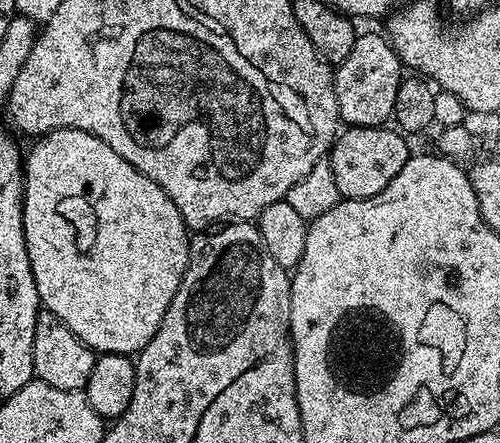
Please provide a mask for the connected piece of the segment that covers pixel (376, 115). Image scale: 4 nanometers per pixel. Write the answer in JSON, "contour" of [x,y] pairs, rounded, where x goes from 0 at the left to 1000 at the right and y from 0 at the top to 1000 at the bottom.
{"contour":[[[716,77],[702,120],[684,142],[672,144],[666,199],[674,221],[680,275],[700,287],[758,287],[786,266],[790,210],[806,176],[806,144],[768,77]]]}

